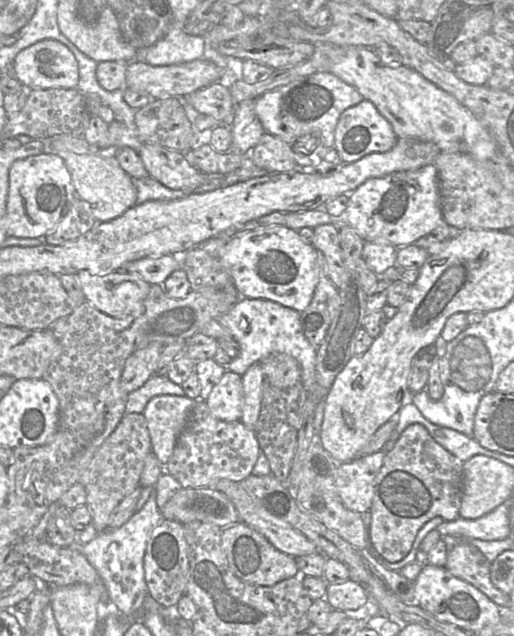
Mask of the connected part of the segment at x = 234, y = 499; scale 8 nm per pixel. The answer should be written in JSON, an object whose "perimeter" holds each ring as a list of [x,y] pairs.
{"perimeter":[[[218,480],[211,488],[223,493],[235,506],[241,522],[262,534],[276,549],[295,558],[319,551],[302,533],[256,505],[240,482]]]}

